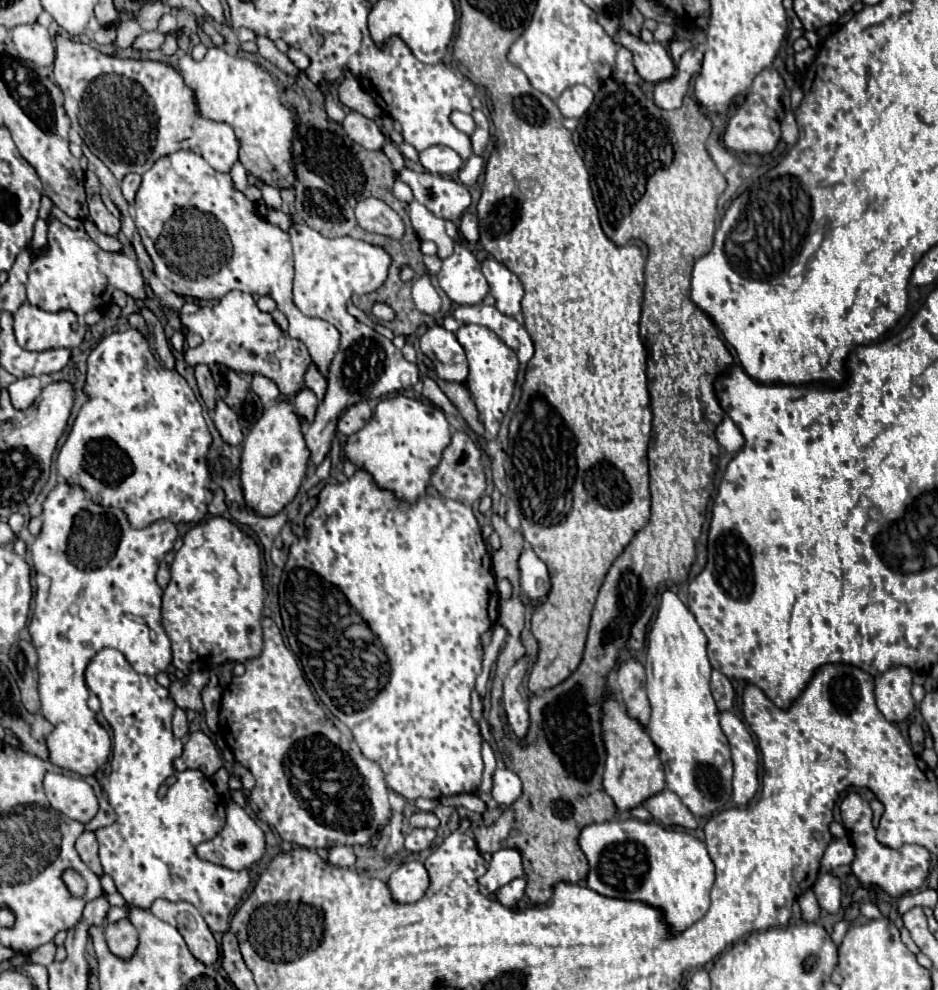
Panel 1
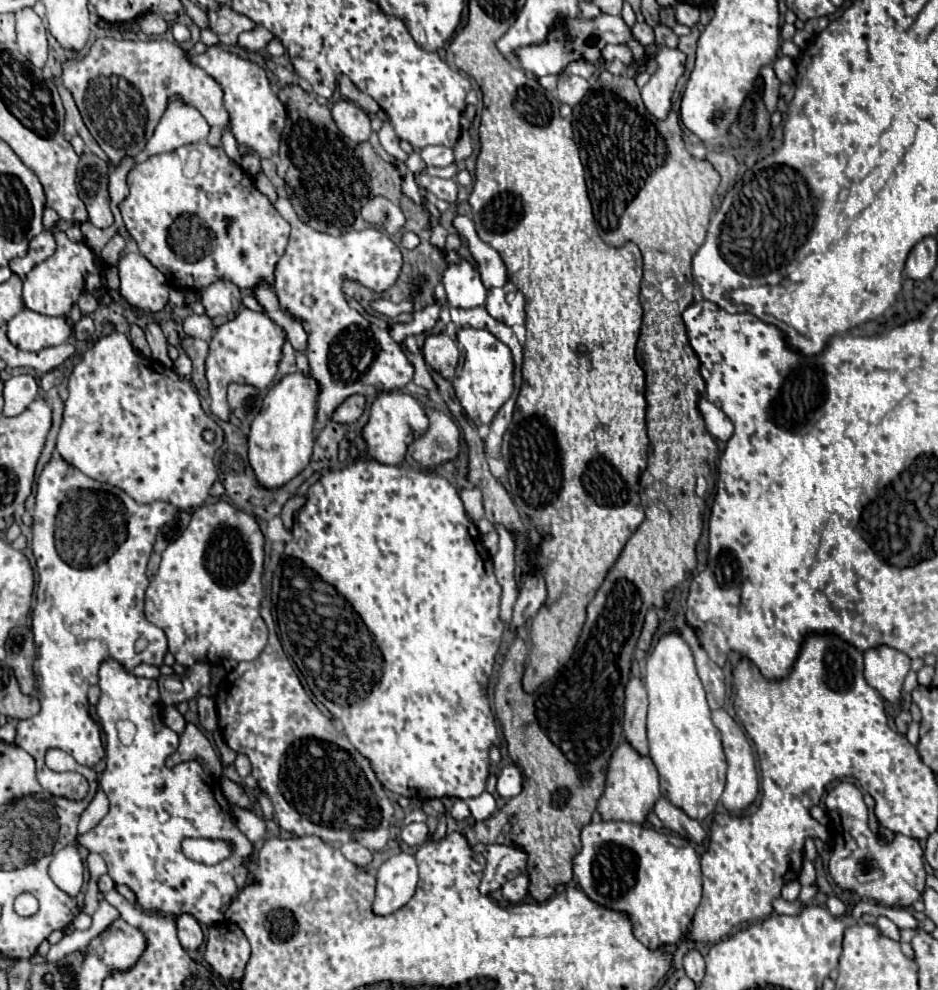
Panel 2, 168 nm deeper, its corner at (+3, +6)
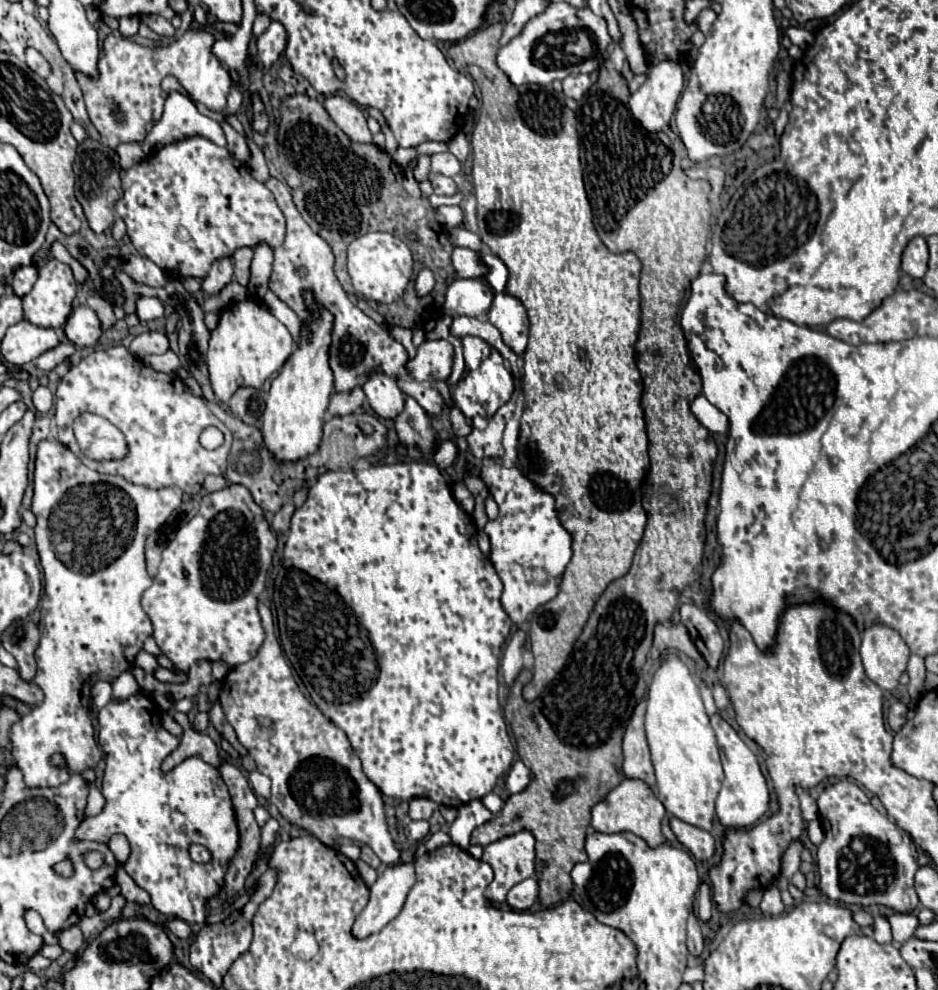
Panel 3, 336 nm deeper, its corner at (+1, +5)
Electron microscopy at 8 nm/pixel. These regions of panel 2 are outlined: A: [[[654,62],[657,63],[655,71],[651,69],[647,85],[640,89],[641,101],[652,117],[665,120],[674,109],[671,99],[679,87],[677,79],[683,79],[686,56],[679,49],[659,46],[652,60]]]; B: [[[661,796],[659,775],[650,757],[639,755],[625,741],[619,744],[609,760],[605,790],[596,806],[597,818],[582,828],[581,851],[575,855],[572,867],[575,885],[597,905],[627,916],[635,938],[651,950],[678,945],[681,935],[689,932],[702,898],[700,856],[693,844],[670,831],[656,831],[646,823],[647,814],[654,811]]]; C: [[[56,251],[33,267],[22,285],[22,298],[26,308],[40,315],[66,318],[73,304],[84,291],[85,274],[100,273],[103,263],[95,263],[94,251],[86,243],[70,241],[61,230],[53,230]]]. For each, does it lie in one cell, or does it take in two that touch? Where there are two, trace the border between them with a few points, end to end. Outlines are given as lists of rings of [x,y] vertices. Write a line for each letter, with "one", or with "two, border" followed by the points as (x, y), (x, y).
A: one
B: two, border (596, 818), (621, 820), (646, 823)
C: one

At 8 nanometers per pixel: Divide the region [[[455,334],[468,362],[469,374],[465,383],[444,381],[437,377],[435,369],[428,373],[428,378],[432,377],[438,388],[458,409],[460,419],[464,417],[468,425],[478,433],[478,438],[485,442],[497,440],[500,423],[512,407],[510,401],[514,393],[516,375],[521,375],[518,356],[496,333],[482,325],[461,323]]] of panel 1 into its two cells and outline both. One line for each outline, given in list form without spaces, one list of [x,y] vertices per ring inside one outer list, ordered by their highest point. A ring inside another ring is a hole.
[[[461,323],[455,334],[468,362],[469,374],[465,384],[479,411],[480,419],[484,422],[485,430],[481,439],[485,442],[497,440],[500,423],[512,407],[510,401],[514,393],[516,375],[521,375],[518,356],[496,333],[482,325]]]
[[[432,369],[428,373],[428,378],[432,377],[431,379],[438,388],[443,391],[448,400],[458,409],[460,419],[464,417],[468,421],[468,425],[478,433],[478,438],[482,438],[485,430],[484,422],[480,419],[479,411],[474,404],[472,396],[470,396],[466,384],[444,381],[440,377],[437,377],[437,373],[434,370]]]

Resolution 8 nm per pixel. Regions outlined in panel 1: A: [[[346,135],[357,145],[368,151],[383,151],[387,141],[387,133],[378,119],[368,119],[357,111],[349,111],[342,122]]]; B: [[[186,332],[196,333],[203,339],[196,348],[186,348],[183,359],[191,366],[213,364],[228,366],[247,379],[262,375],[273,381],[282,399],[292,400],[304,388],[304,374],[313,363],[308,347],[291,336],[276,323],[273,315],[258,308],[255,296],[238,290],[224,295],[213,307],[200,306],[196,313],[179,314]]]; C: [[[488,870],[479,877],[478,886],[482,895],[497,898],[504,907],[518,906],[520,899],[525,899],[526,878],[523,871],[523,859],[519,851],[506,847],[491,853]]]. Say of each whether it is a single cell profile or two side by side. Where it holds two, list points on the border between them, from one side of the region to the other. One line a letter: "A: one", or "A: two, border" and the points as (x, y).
A: one
B: one
C: two, border (524, 876), (516, 876), (506, 884), (502, 884), (494, 892), (494, 896)

